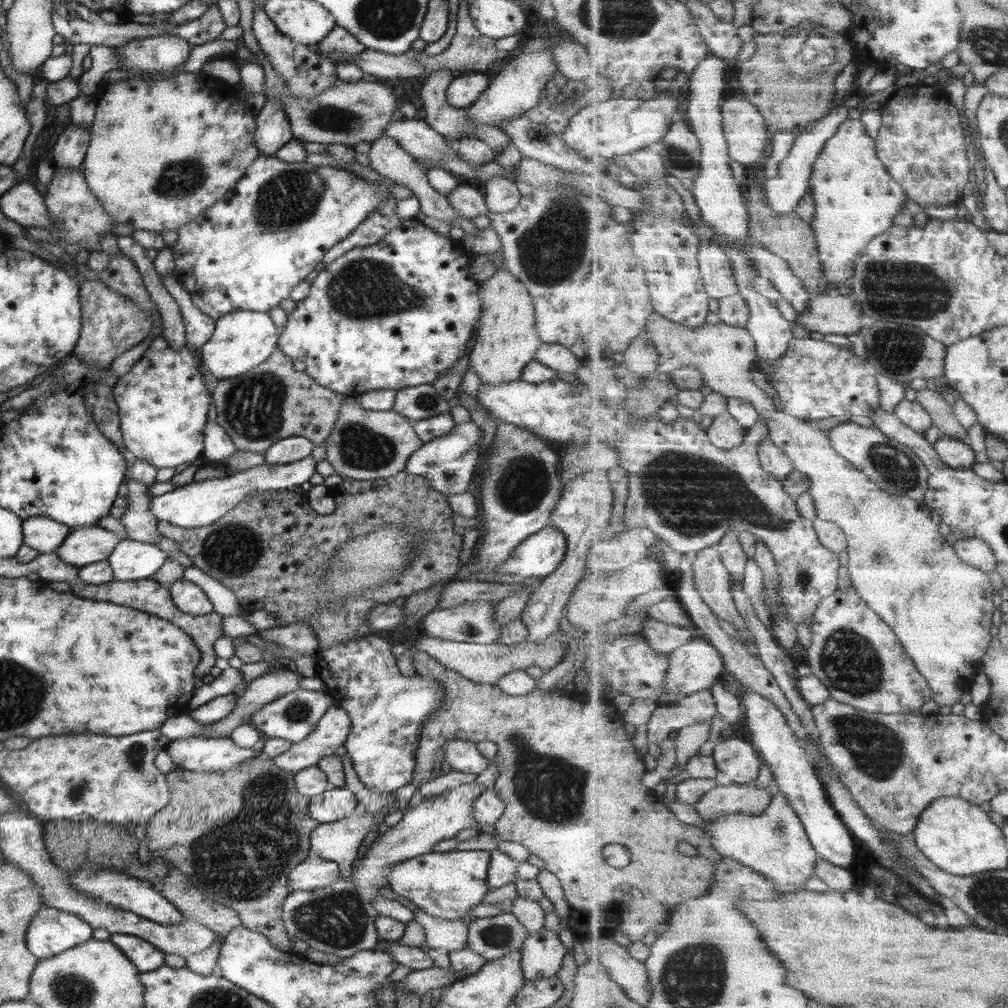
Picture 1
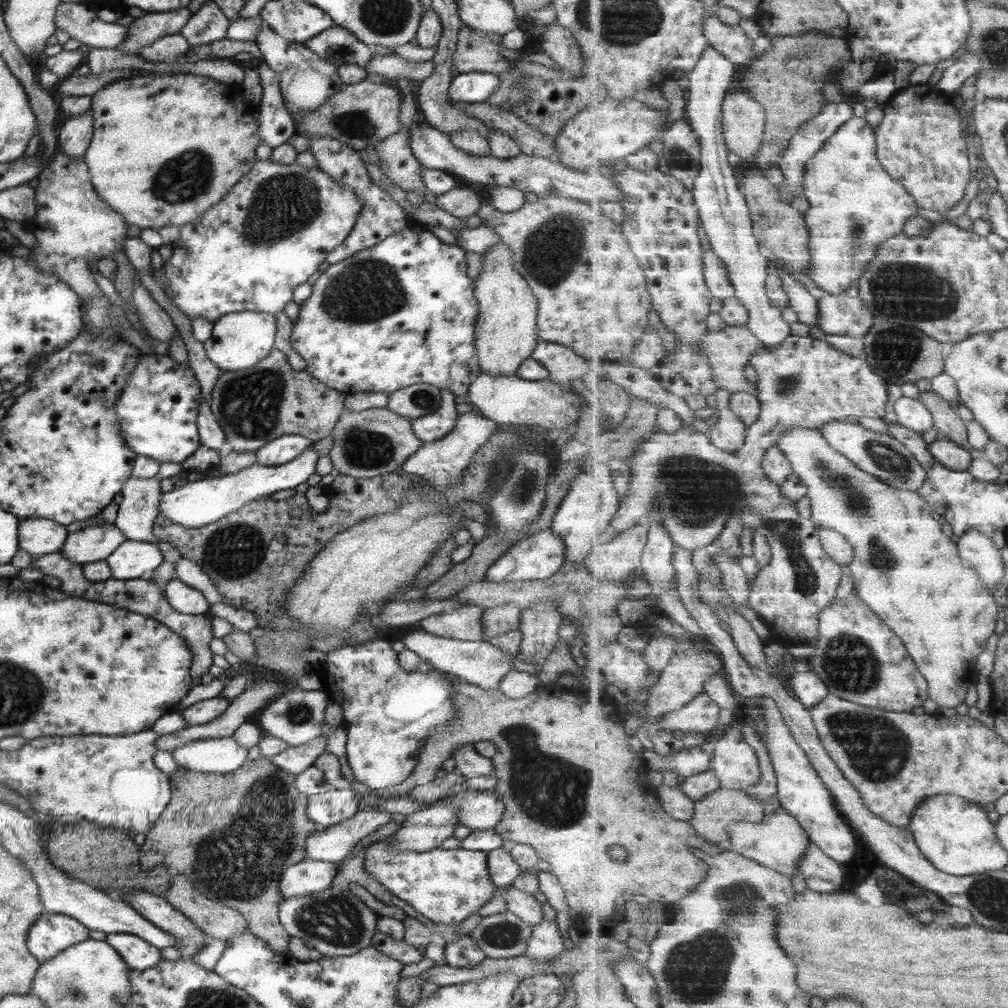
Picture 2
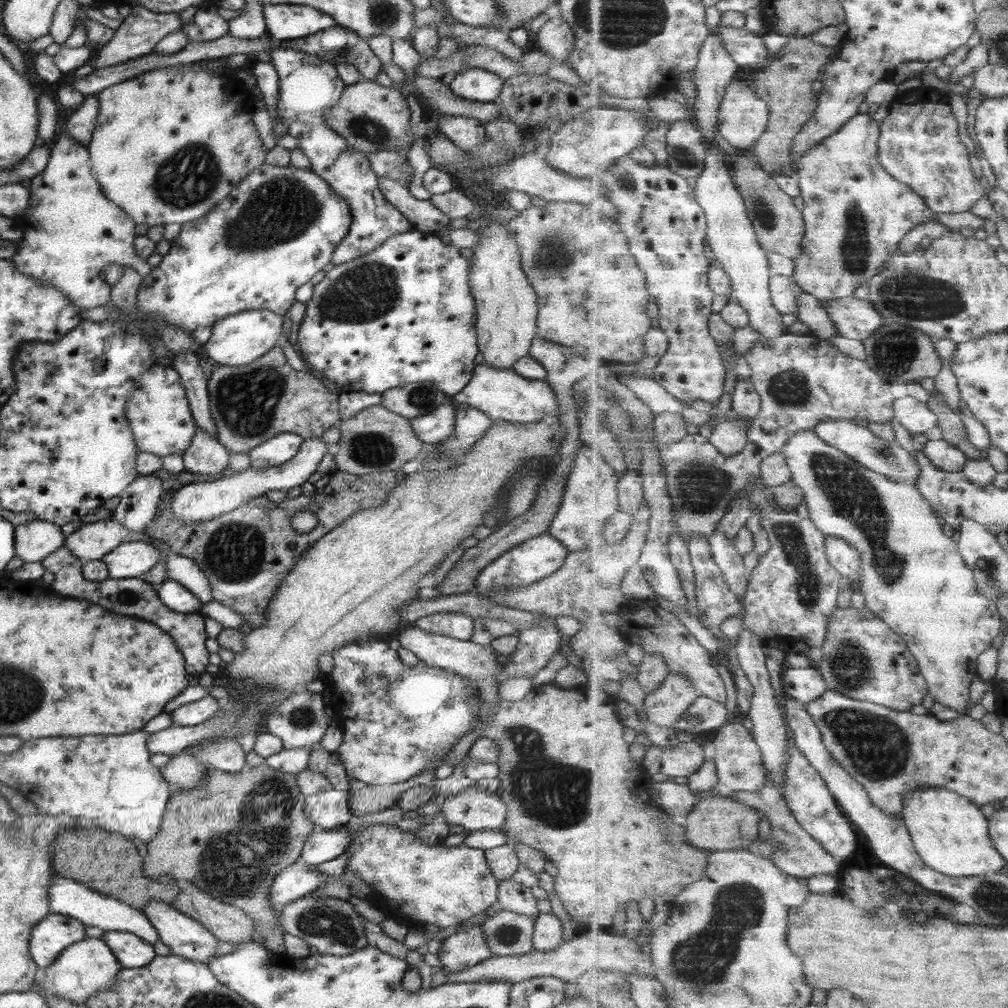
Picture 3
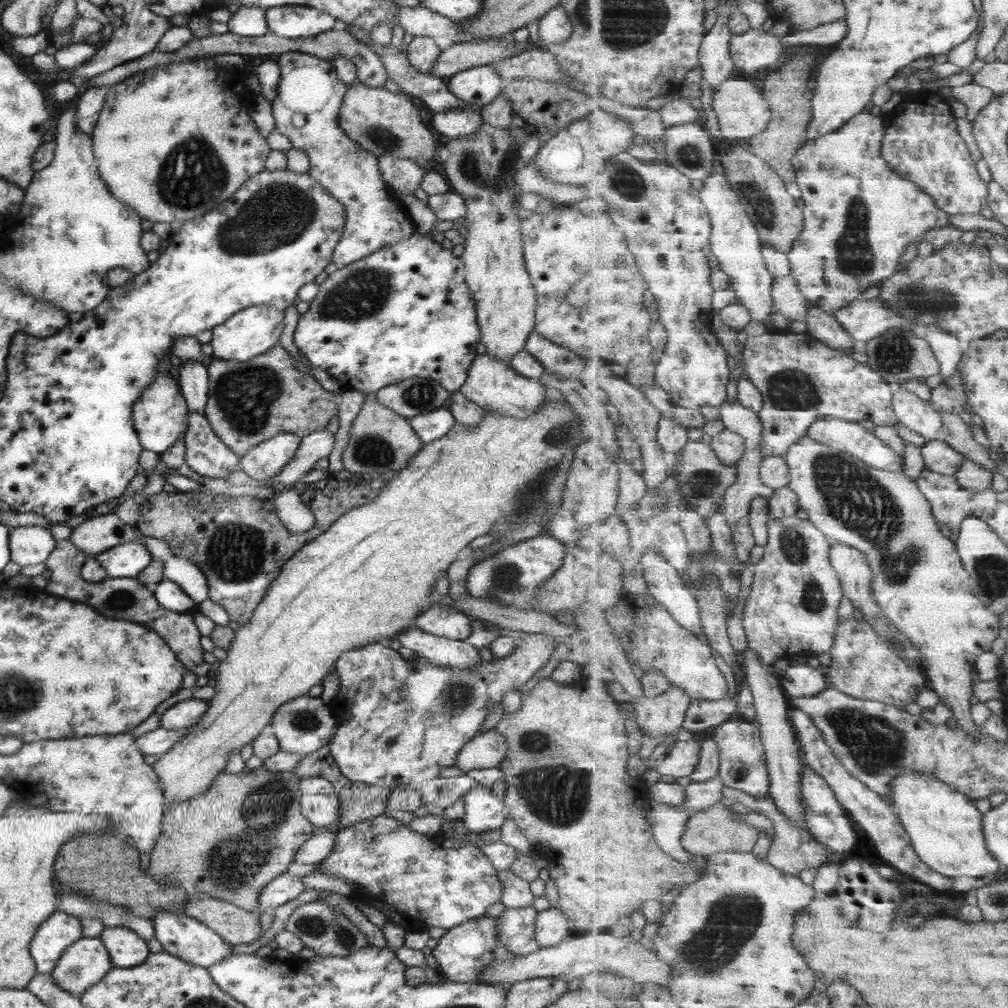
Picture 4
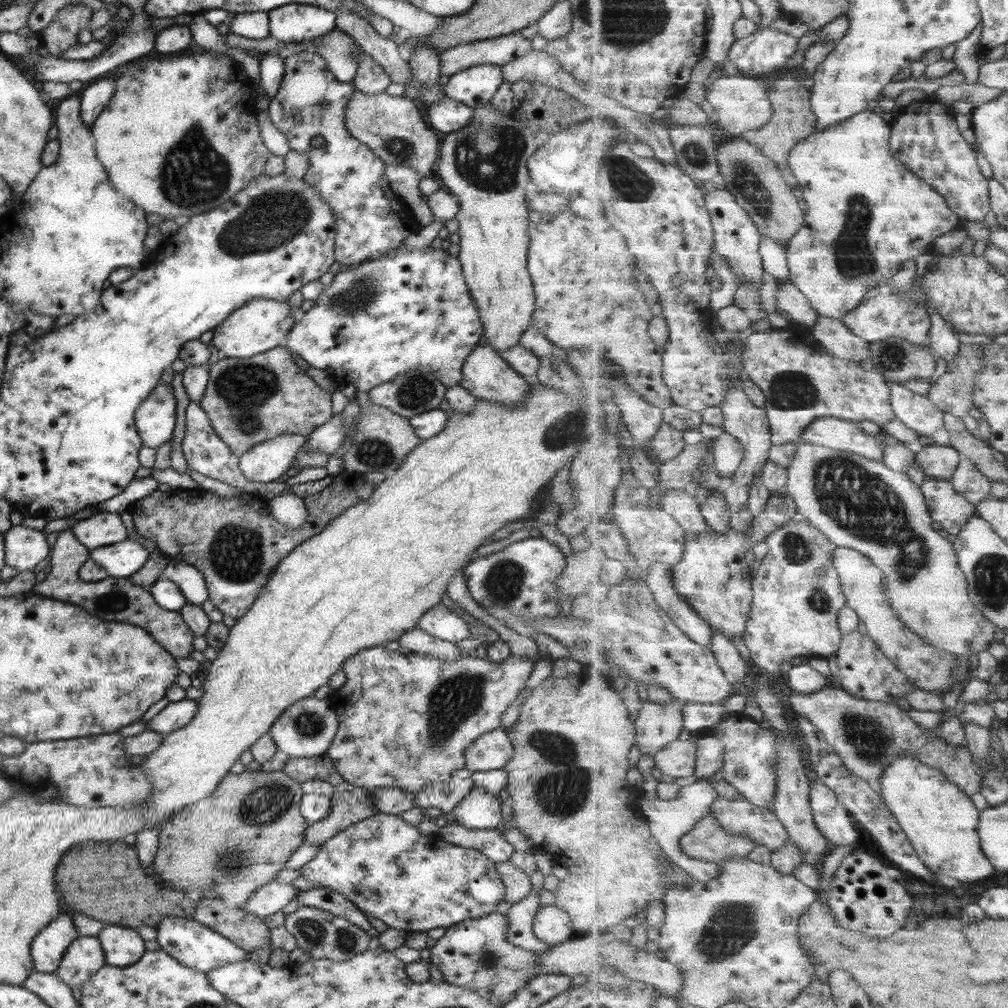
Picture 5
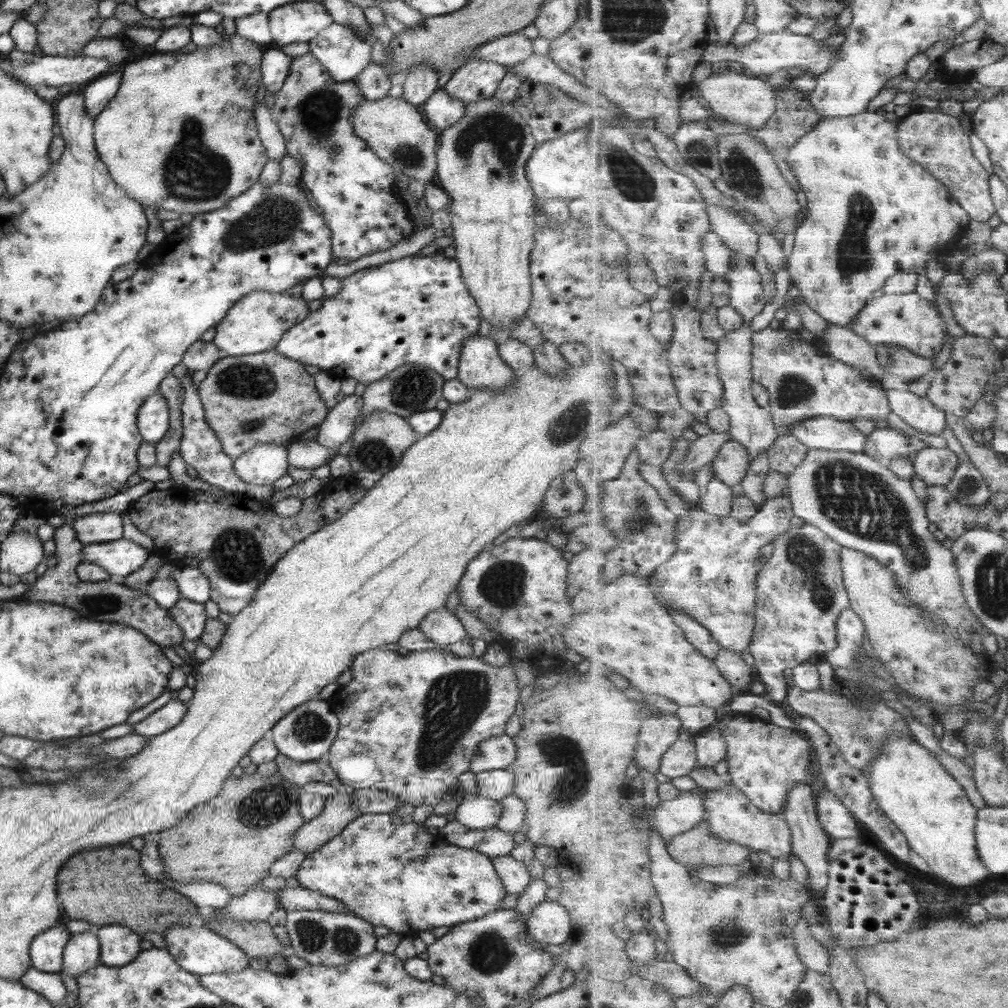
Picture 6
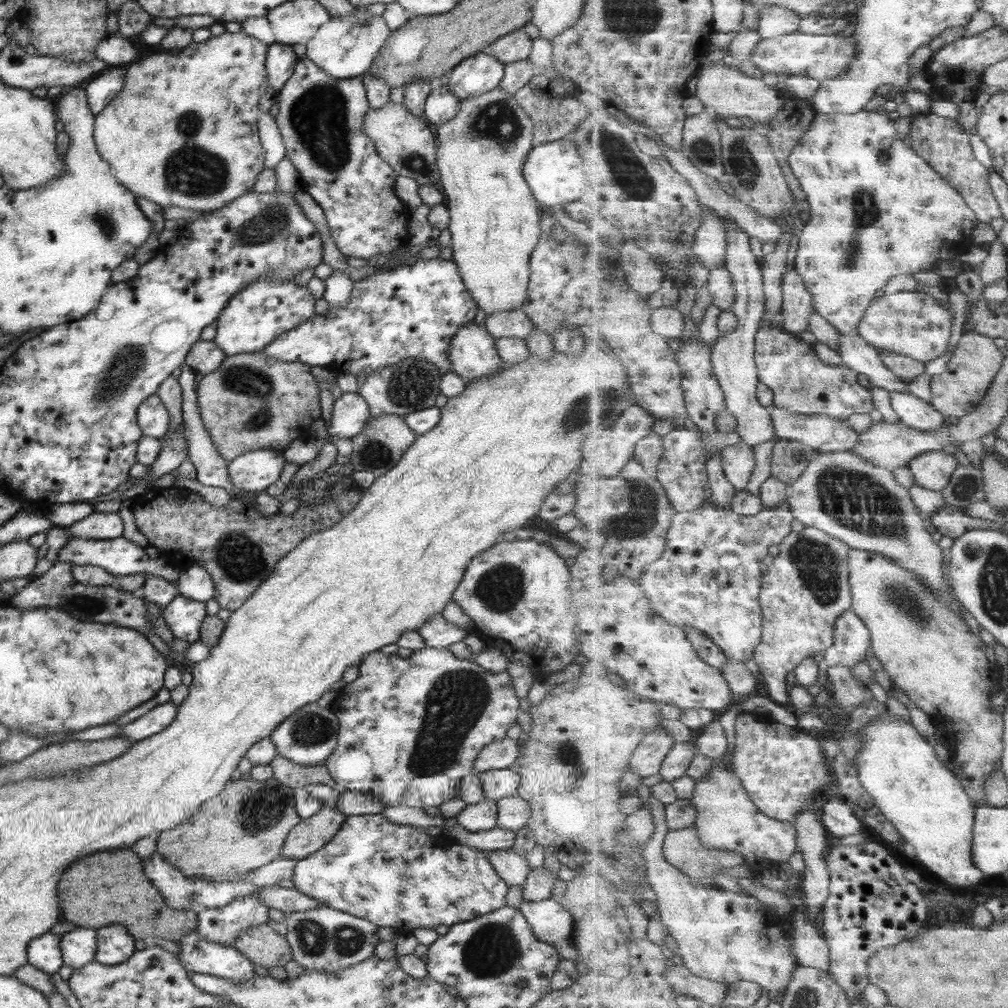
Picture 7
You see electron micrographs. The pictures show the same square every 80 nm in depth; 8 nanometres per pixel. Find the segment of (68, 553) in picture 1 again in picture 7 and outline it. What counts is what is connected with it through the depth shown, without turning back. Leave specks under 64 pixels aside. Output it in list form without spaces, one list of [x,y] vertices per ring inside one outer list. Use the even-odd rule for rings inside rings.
[[[89,511],[88,515],[66,527],[75,538],[109,540],[121,537],[123,525],[118,513]]]

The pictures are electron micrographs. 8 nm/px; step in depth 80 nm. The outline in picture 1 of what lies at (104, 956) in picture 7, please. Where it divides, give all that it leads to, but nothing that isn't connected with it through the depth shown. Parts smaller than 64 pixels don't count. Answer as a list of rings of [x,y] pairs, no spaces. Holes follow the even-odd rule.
[[[111,934],[108,938],[139,973],[155,970],[164,963],[164,955],[152,944],[127,934]]]

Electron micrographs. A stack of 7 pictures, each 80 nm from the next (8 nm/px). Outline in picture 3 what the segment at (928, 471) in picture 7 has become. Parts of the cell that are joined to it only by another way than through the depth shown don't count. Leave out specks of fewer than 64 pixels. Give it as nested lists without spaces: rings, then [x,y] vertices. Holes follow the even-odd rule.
[[[944,438],[928,440],[923,445],[923,453],[935,463],[935,466],[947,472],[962,472],[969,460],[965,452]]]

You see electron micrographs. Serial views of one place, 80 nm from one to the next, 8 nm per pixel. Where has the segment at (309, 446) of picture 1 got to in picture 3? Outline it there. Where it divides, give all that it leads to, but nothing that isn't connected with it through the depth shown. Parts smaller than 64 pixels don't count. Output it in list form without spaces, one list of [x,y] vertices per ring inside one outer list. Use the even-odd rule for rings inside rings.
[[[279,433],[261,442],[259,446],[249,450],[249,466],[251,470],[265,470],[279,466],[293,458],[301,446],[303,438],[297,434]]]

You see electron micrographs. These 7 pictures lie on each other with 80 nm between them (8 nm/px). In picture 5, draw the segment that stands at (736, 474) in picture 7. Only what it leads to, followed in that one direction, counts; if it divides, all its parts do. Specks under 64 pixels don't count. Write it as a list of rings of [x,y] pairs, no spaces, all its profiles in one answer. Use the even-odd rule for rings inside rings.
[[[723,430],[713,445],[714,467],[726,481],[733,479],[744,458],[744,444],[732,434]]]

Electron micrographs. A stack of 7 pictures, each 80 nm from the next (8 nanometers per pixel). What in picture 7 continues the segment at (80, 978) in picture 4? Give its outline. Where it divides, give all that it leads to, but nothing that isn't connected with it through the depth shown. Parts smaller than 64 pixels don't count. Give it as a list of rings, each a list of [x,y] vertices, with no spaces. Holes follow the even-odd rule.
[[[75,928],[59,937],[62,963],[72,969],[94,960],[96,932],[93,929]]]

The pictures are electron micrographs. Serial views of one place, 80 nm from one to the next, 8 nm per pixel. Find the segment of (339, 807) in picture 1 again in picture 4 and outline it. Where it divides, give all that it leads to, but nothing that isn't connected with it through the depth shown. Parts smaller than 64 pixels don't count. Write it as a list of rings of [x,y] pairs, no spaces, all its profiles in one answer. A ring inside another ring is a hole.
[[[334,792],[303,795],[299,802],[299,812],[306,818],[307,822],[310,822],[312,828],[327,828],[336,823],[339,799]]]

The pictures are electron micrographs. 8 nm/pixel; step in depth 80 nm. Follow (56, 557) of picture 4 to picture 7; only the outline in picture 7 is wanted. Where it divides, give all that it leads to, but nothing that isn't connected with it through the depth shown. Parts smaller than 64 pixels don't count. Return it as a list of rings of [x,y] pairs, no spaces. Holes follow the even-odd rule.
[[[54,561],[53,566],[45,573],[35,576],[28,586],[24,586],[19,592],[5,600],[9,605],[27,610],[33,608],[57,608],[81,622],[97,622],[99,624],[112,624],[128,629],[143,632],[152,632],[150,620],[146,616],[145,600],[141,594],[131,591],[123,591],[116,585],[91,586],[79,584],[71,576],[68,562]]]

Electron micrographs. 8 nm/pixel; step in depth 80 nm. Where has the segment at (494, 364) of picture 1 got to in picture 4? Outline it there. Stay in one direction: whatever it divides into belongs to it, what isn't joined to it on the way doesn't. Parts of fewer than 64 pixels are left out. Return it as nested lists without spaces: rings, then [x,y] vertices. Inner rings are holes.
[[[481,123],[469,137],[449,139],[440,150],[443,158],[443,179],[451,193],[457,194],[465,203],[465,240],[462,240],[463,254],[460,259],[465,269],[465,284],[475,303],[476,324],[479,327],[480,342],[487,354],[506,362],[510,356],[523,350],[525,339],[534,330],[536,294],[525,270],[521,248],[520,225],[517,217],[515,175],[523,171],[542,144],[537,136],[527,134],[521,127],[512,124],[504,129]]]

